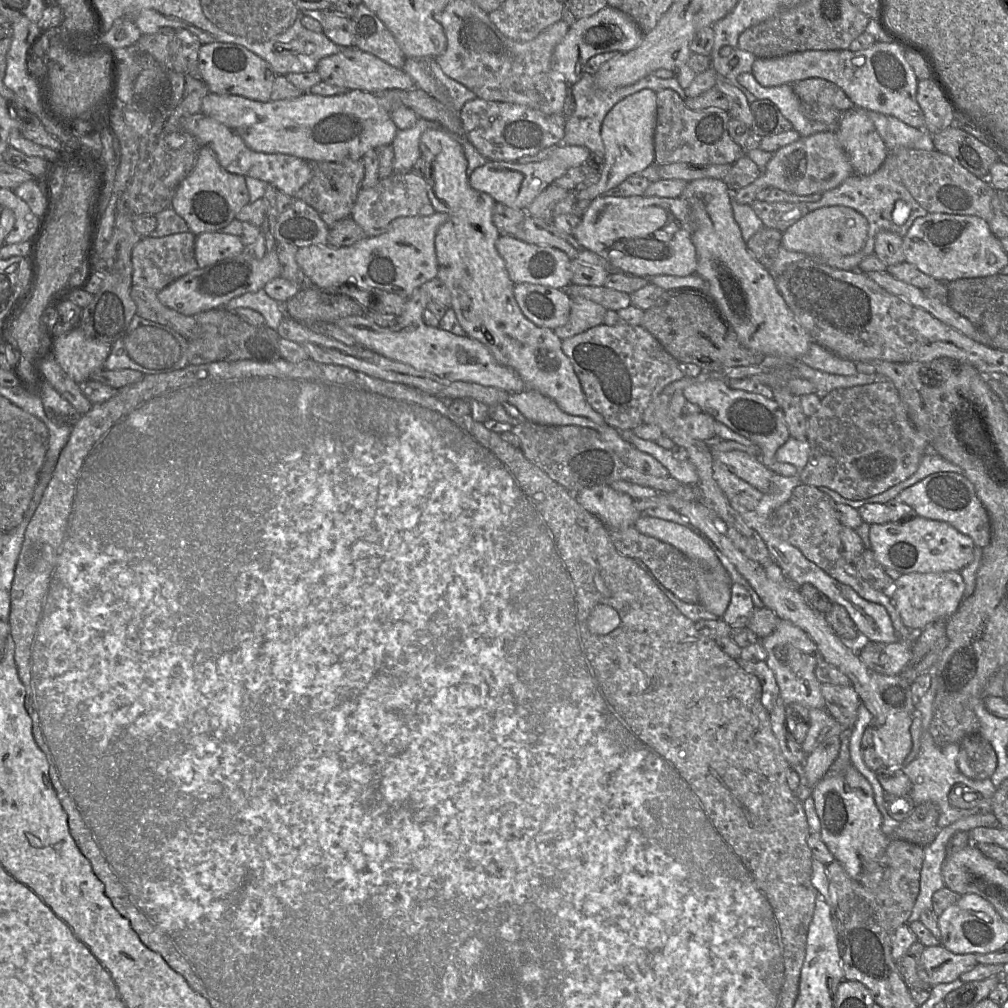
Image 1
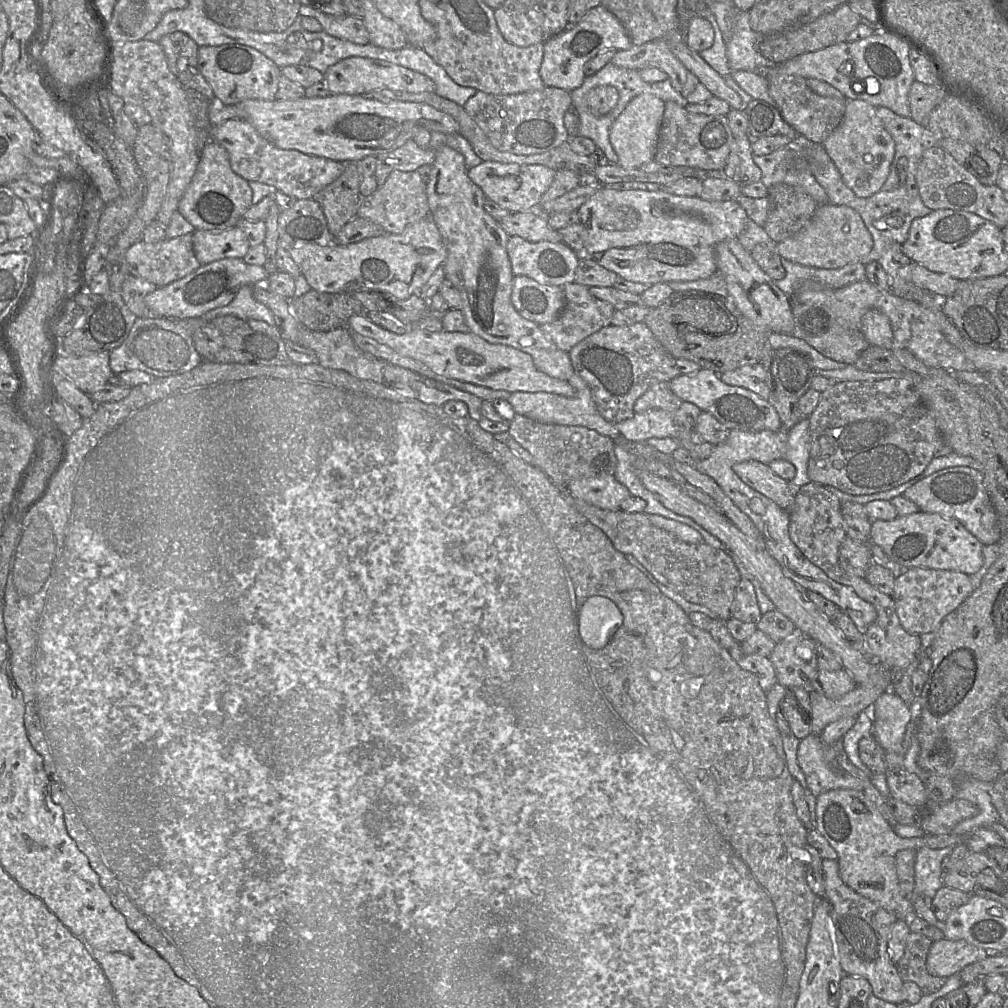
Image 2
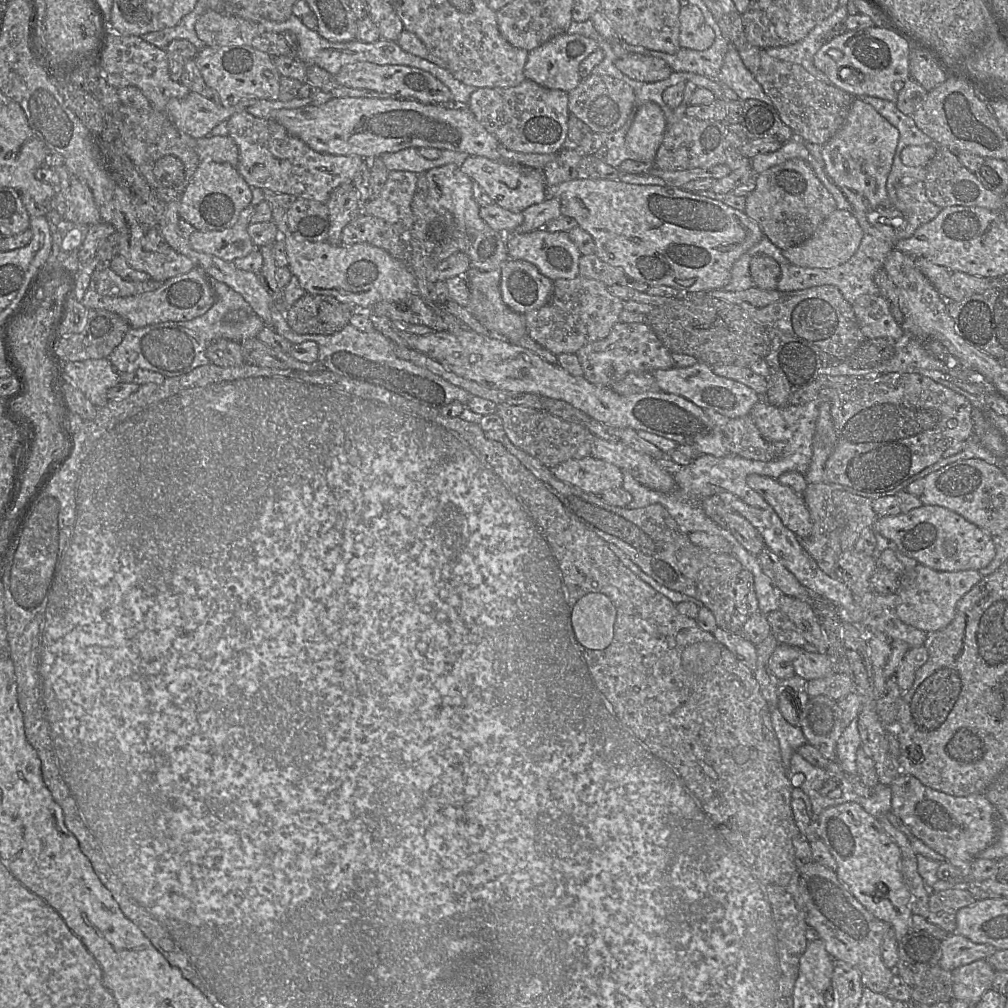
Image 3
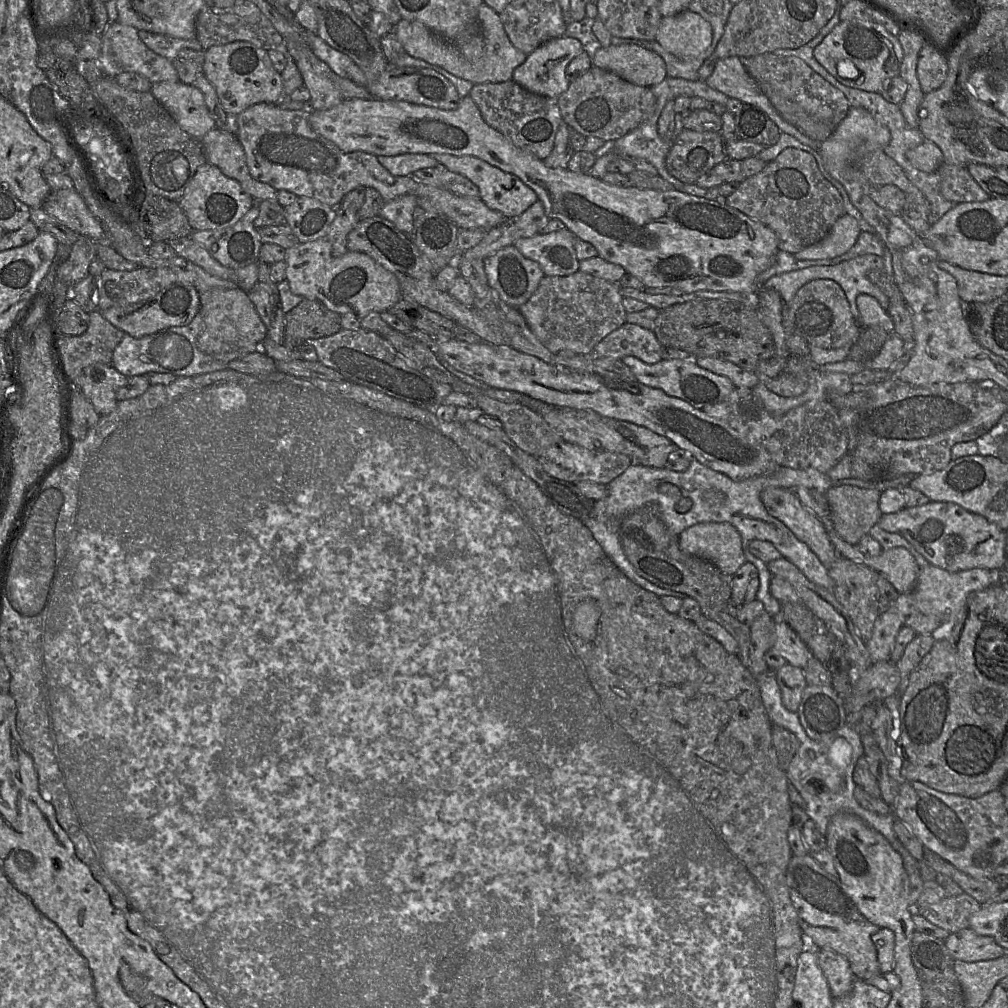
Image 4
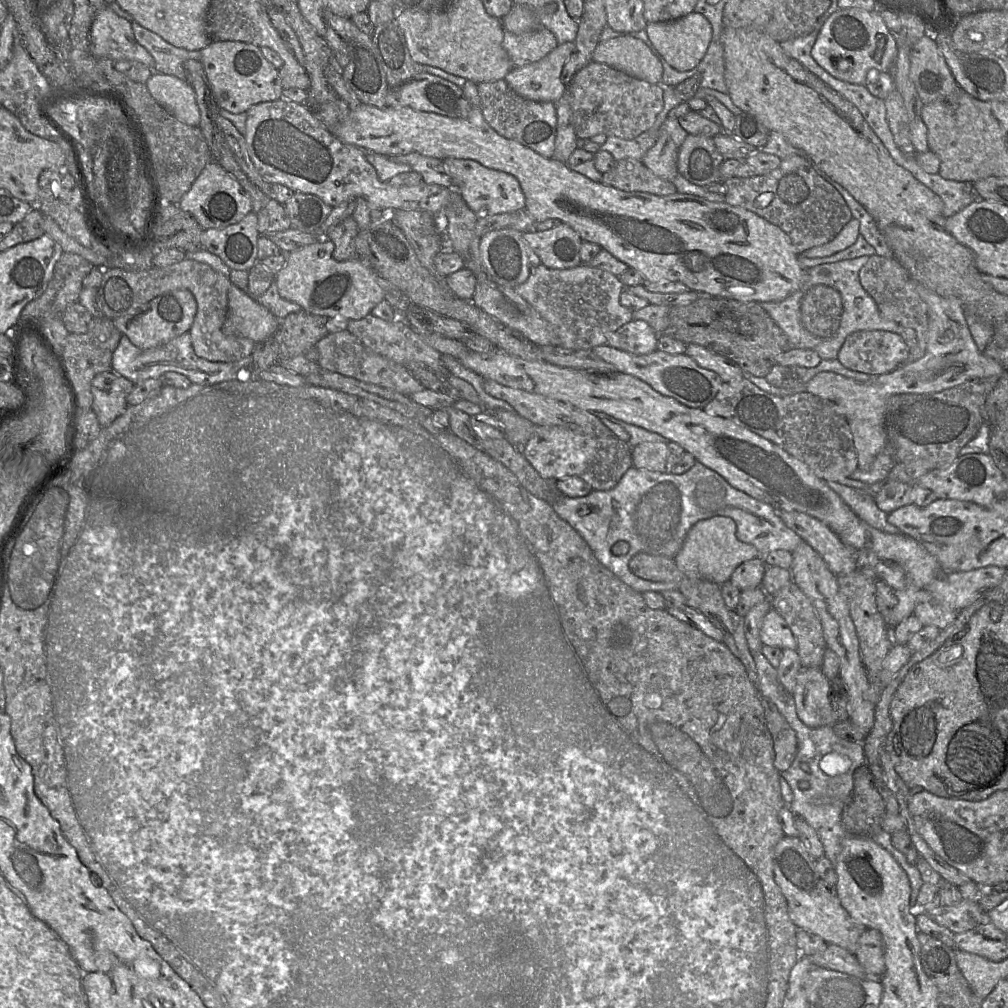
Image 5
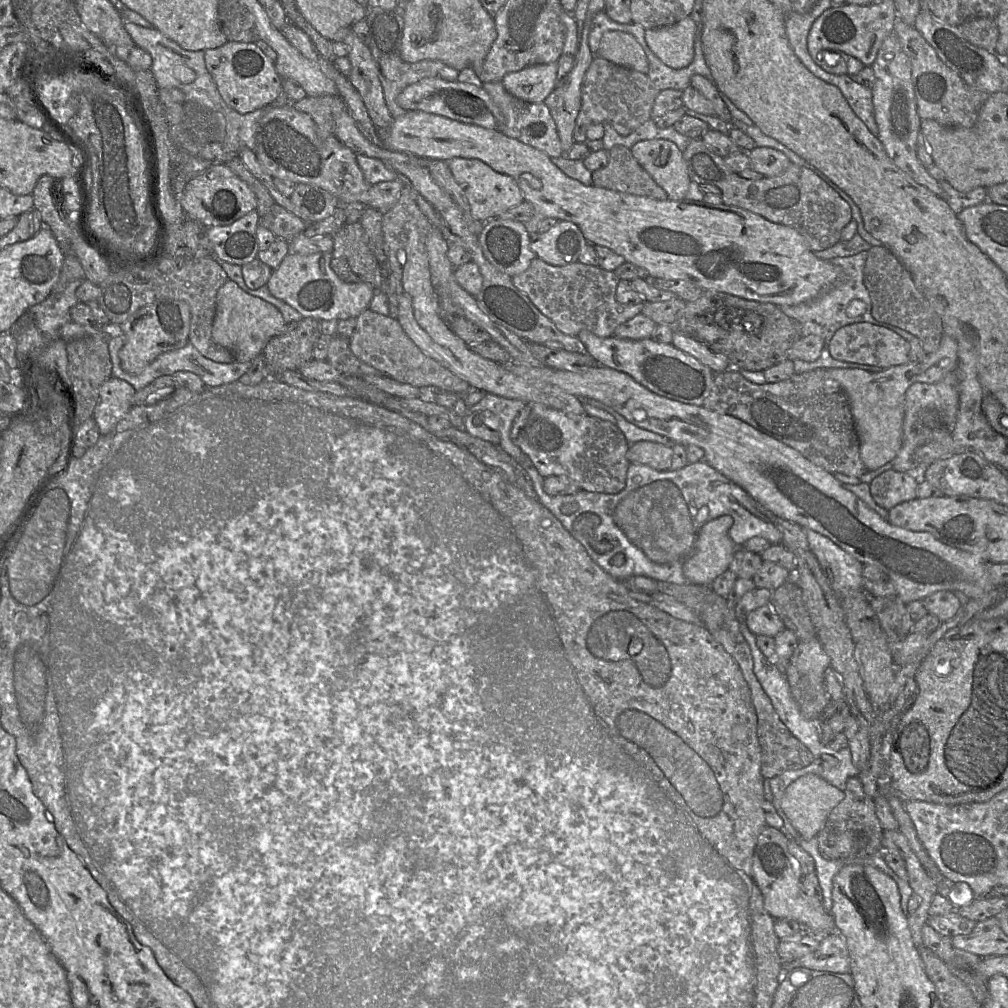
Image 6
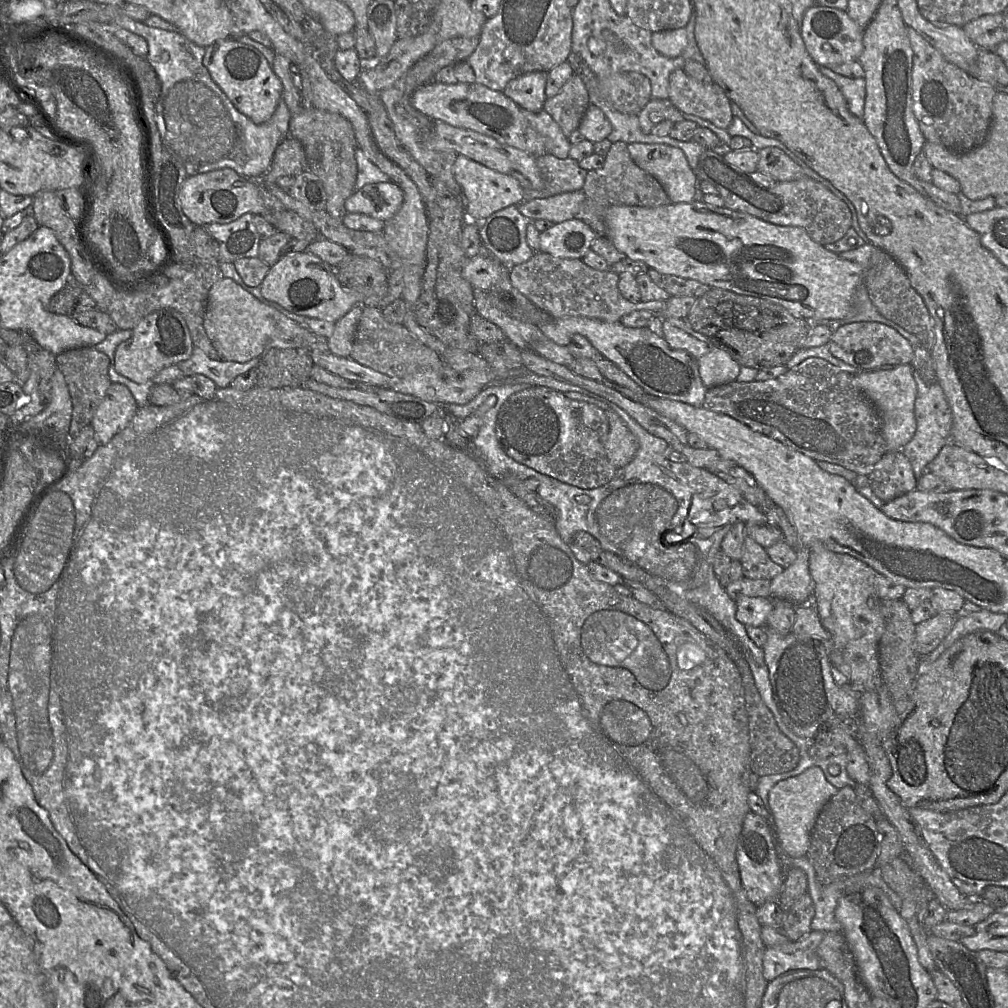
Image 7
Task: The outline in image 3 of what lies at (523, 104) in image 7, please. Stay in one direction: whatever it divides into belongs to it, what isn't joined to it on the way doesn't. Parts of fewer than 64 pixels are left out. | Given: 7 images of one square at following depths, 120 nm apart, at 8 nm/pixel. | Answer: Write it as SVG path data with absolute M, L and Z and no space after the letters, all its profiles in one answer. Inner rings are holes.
M563 33L557 35L528 52L524 75L527 80L548 89L570 92L582 80L578 72L579 64L598 49L598 43L595 40L580 34Z

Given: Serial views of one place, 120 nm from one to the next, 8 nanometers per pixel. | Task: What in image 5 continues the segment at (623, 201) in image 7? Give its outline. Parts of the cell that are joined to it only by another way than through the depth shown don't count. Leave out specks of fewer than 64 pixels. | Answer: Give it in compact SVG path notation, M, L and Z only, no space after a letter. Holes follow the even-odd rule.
M626 158L602 175L602 183L623 191L647 192L667 196L677 192L671 181L655 175L641 160Z

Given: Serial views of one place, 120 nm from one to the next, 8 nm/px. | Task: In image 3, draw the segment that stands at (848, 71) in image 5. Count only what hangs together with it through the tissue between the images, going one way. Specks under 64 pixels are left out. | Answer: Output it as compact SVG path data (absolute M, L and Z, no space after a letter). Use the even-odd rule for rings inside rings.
M869 27L867 29L853 31L835 31L832 37L815 53L813 63L822 71L837 88L852 96L873 96L895 103L898 92L904 82L910 78L910 47L907 42L895 33L882 27ZM842 68L852 69L852 73L858 71L862 75L859 82L844 81L839 72Z

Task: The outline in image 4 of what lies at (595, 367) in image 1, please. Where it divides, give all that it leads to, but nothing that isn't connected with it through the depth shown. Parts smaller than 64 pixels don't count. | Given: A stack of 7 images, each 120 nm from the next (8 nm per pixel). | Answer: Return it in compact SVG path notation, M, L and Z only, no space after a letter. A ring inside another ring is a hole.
M626 322L600 341L590 354L620 360L634 356L647 364L655 364L663 359L662 350L654 331Z

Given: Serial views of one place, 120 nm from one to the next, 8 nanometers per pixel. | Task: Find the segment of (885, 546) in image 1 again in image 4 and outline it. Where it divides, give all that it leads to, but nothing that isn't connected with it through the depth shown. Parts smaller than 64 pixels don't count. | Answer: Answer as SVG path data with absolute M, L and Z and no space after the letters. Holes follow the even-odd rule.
M932 502L882 515L878 525L904 537L931 565L948 572L973 568L999 571L1006 562L1006 533L985 517L955 503Z

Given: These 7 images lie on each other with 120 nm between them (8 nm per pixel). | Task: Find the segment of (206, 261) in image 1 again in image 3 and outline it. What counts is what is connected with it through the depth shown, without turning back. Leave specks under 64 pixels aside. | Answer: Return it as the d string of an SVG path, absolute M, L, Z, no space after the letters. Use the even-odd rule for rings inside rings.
M249 205L242 210L237 222L230 228L204 232L194 230L188 236L191 248L227 262L246 257L256 248L247 232L254 207Z

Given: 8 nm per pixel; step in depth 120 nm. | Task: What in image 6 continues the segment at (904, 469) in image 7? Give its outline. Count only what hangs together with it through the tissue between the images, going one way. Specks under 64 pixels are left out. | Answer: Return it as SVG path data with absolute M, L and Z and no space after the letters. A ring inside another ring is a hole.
M887 470L869 484L872 498L886 510L917 498L919 477L908 472Z

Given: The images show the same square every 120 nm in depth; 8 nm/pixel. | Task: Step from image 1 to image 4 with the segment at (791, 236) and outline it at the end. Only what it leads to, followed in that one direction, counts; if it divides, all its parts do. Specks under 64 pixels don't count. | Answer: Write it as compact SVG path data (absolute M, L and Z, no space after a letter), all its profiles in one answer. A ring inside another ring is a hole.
M845 213L834 223L820 241L794 253L798 260L832 259L846 253L857 241L861 232L858 221Z

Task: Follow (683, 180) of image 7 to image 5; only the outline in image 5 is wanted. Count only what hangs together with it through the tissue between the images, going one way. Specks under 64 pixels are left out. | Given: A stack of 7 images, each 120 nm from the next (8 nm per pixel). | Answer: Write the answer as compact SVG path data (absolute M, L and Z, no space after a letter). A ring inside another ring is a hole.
M662 132L641 161L655 175L672 182L675 176L679 174L677 157L677 146L666 132Z

